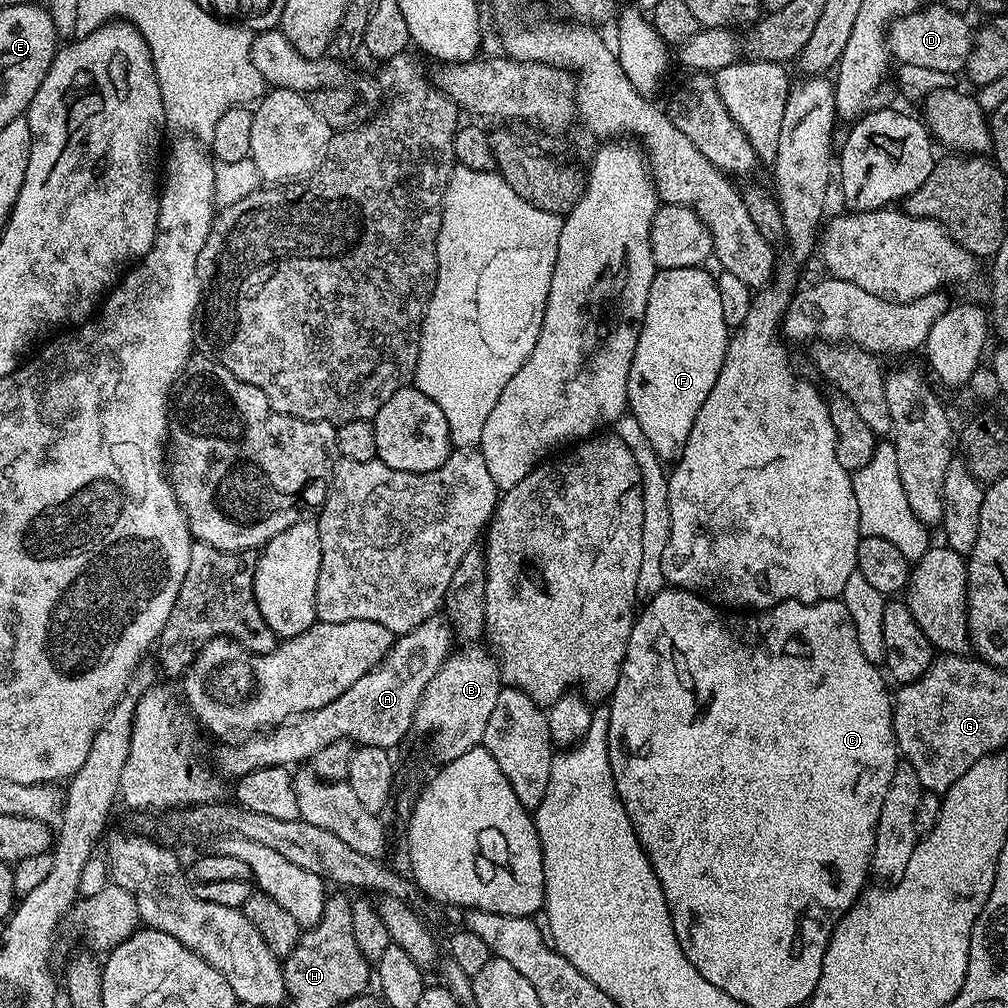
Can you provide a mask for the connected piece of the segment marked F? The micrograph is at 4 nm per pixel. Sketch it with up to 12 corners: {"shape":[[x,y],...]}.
{"shape":[[707,267],[661,268],[628,408],[675,461],[730,329]]}

